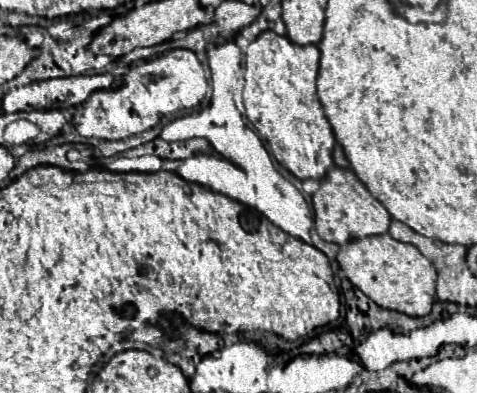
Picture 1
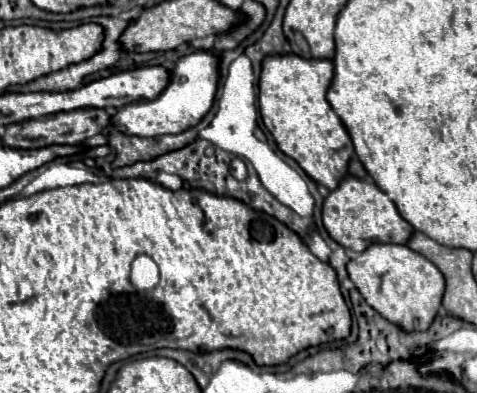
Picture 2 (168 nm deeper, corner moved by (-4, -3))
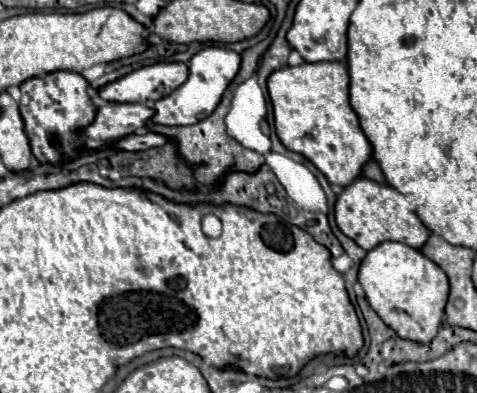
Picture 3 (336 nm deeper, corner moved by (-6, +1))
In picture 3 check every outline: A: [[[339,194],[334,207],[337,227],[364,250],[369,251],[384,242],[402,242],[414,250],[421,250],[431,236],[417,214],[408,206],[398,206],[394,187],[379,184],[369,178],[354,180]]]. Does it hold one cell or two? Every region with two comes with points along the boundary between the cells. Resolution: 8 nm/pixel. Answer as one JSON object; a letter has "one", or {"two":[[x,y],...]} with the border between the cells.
{"A":"one"}

